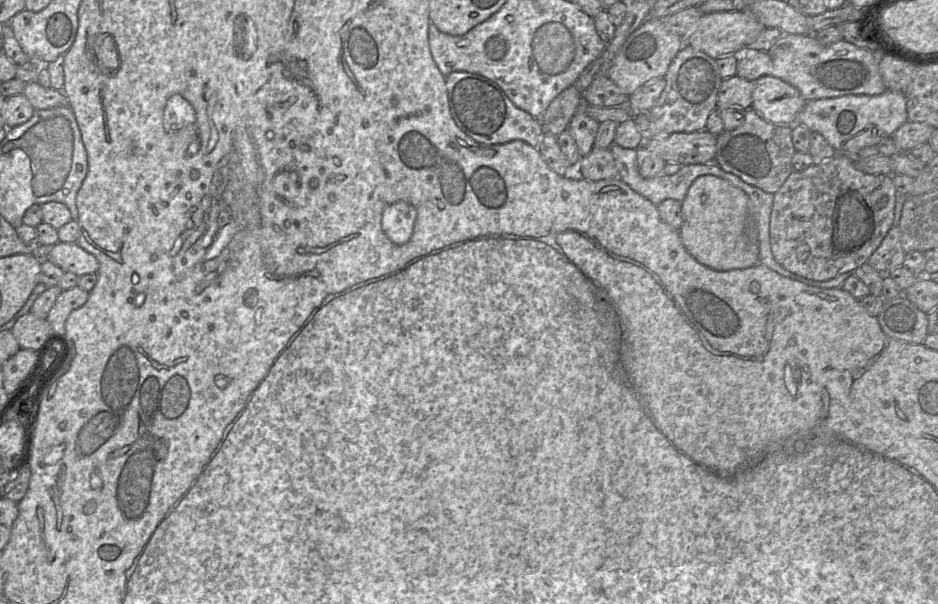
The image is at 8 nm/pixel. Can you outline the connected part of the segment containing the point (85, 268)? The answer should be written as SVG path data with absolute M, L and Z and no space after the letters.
M58 242L49 249L47 259L78 277L96 273L99 269L97 258L85 251L77 243Z

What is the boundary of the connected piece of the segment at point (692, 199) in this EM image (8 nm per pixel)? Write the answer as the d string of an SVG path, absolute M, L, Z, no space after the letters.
M714 175L698 177L682 202L683 225L679 229L686 250L701 264L716 271L745 269L759 263L759 235L750 217L749 197L728 181Z

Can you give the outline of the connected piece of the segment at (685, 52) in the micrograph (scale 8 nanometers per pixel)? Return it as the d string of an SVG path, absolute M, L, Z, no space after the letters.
M684 44L665 75L666 86L656 104L649 110L650 127L645 137L659 133L692 133L706 130L710 113L717 110L717 97L723 79L716 59Z

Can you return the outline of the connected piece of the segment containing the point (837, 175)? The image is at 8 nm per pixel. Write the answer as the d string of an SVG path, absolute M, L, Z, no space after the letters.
M836 154L804 171L793 171L774 194L770 220L771 249L785 269L811 280L826 281L854 272L867 263L893 226L896 188L893 175L872 175L858 170L845 154Z

